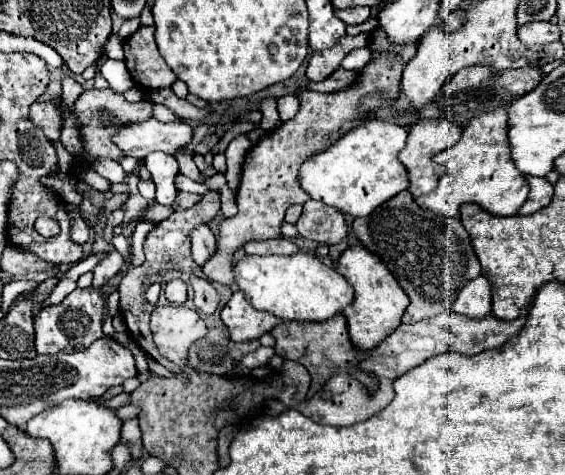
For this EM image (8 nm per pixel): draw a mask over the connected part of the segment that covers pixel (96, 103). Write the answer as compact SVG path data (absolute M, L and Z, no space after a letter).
M91 89L91 91L85 91L77 99L77 103L75 103L75 115L79 117L79 121L87 121L79 129L79 135L83 137L83 143L85 143L85 151L83 151L83 157L81 159L85 163L91 163L97 157L119 159L123 153L121 153L121 149L117 149L117 145L111 143L111 135L115 135L127 123L137 123L137 121L151 119L153 117L153 103L149 103L149 101L127 103L123 95L119 95L119 93L111 91L111 89L105 89L105 91Z

